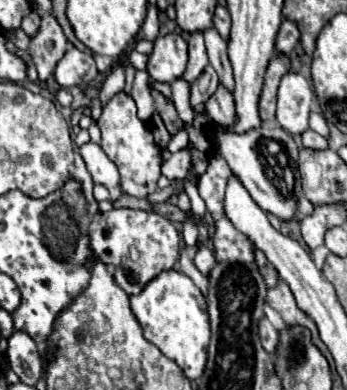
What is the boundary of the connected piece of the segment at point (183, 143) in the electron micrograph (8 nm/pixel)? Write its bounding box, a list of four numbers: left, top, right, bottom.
[165,128,188,153]

